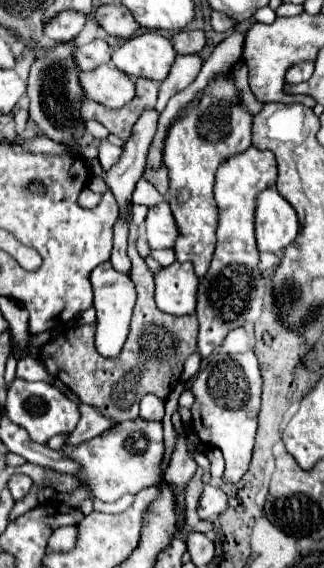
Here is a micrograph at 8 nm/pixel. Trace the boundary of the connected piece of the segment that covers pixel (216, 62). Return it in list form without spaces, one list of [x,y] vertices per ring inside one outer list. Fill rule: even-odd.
[[[233,32],[231,36],[227,36],[223,42],[219,42],[215,46],[215,50],[211,52],[211,56],[205,60],[199,76],[195,78],[195,82],[191,86],[187,86],[185,90],[181,90],[179,94],[175,94],[165,112],[159,116],[159,128],[157,128],[157,136],[151,144],[151,150],[149,150],[149,156],[147,156],[147,162],[149,166],[157,168],[155,164],[151,162],[161,162],[161,148],[163,148],[163,136],[167,132],[167,124],[177,116],[177,112],[181,110],[181,106],[185,106],[187,102],[191,102],[193,98],[197,98],[205,86],[209,86],[211,80],[215,80],[215,76],[227,72],[235,62],[241,60],[241,54],[243,54],[243,42],[245,42],[245,32]]]

